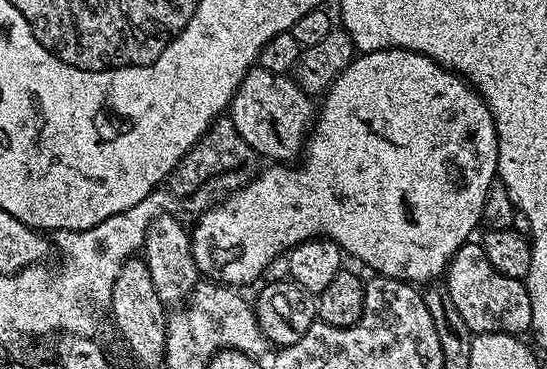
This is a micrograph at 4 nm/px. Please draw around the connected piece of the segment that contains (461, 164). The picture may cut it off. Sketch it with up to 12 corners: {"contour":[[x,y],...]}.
{"contour":[[358,54],[301,167],[192,224],[234,289],[324,237],[440,280],[497,173],[487,105],[434,59]]}

